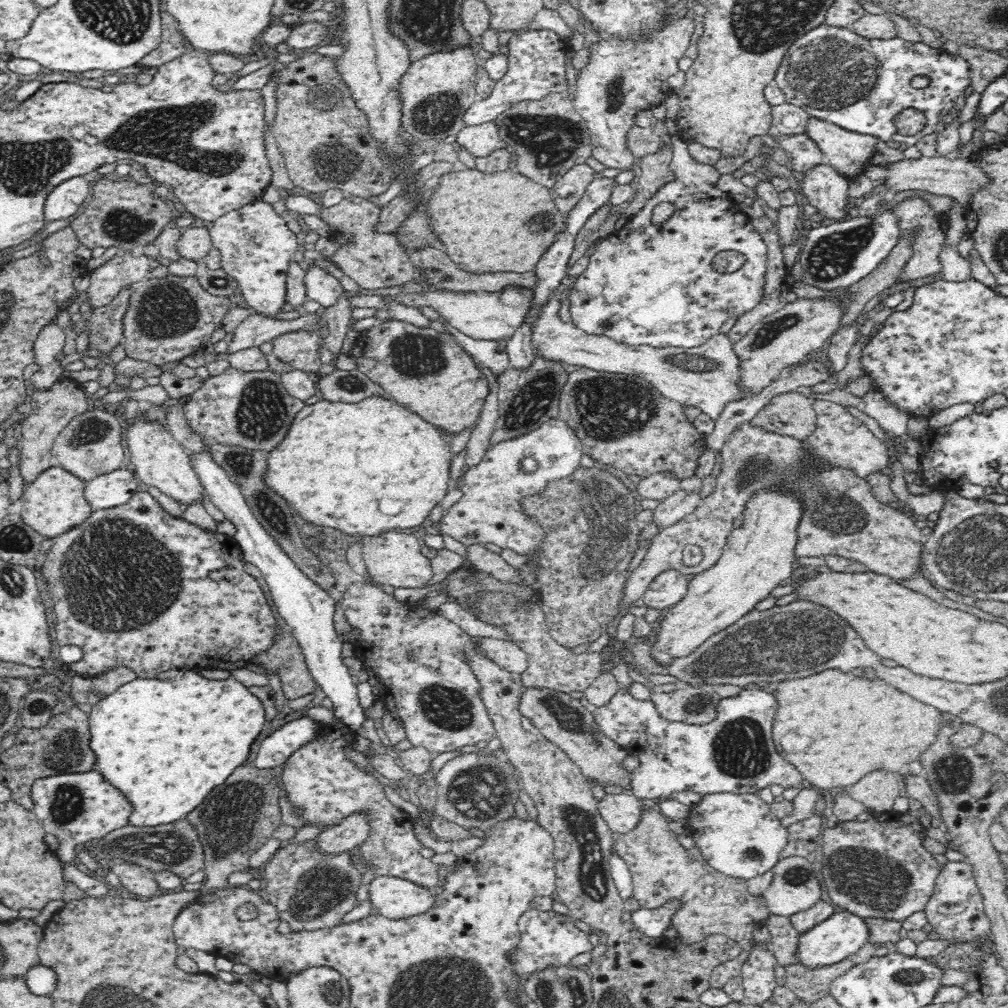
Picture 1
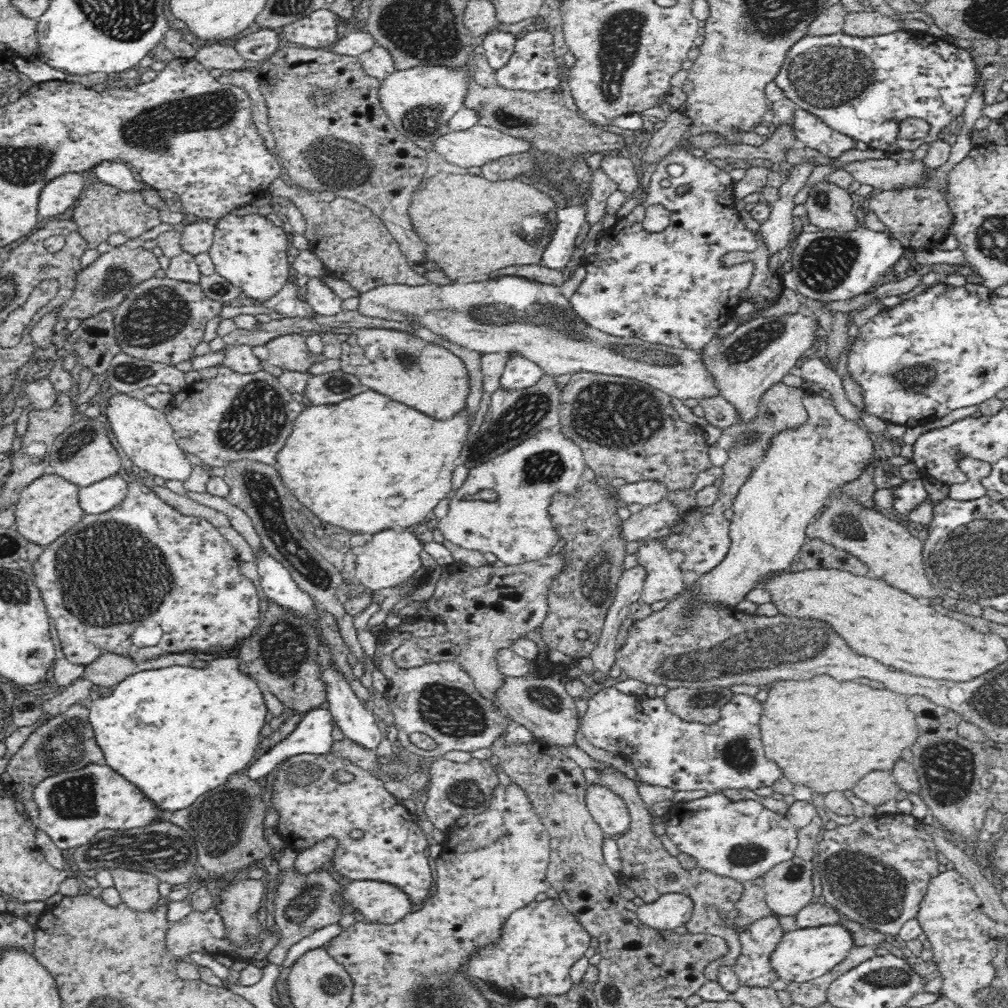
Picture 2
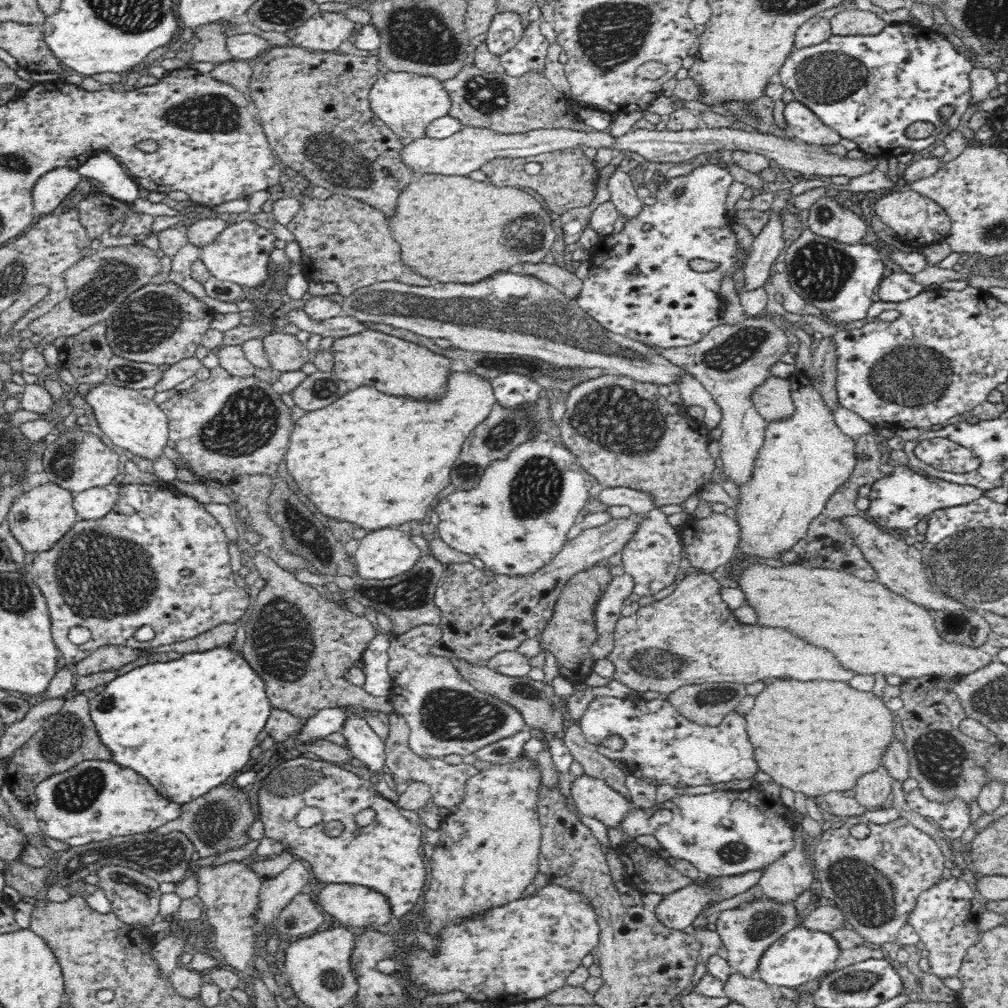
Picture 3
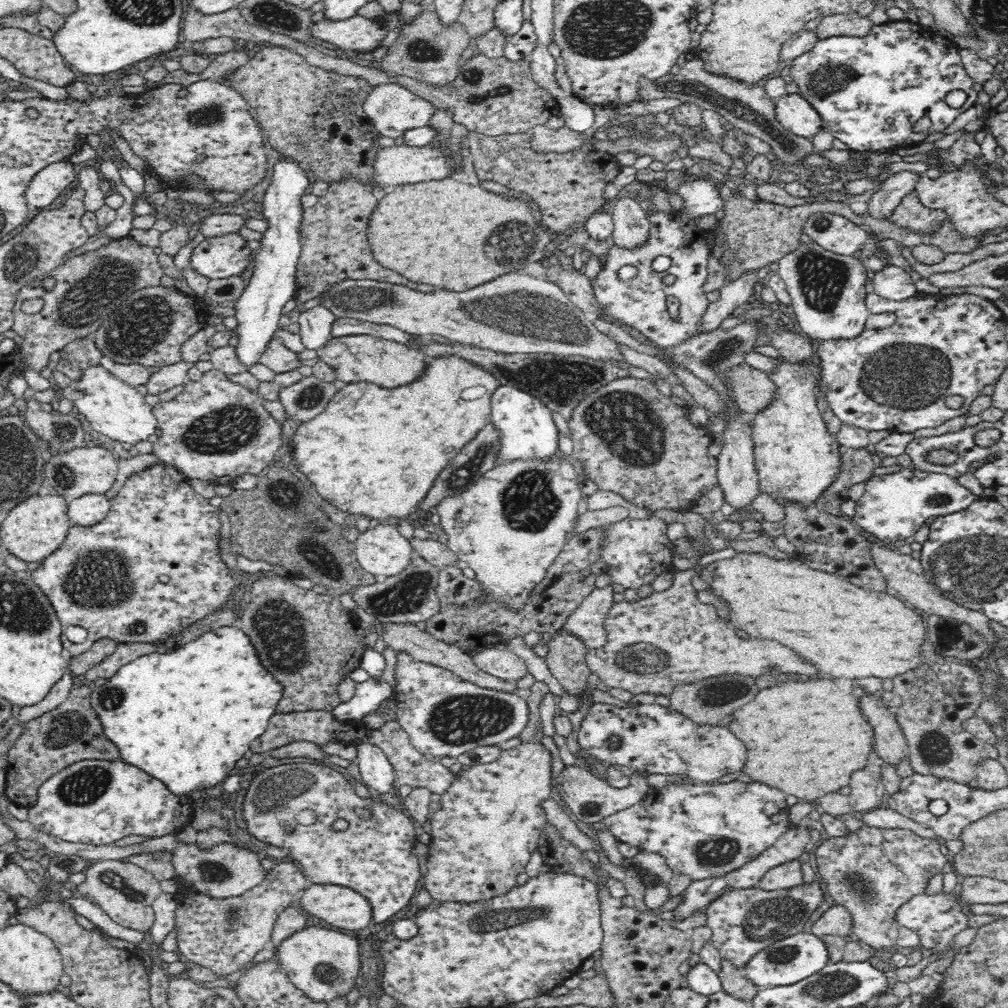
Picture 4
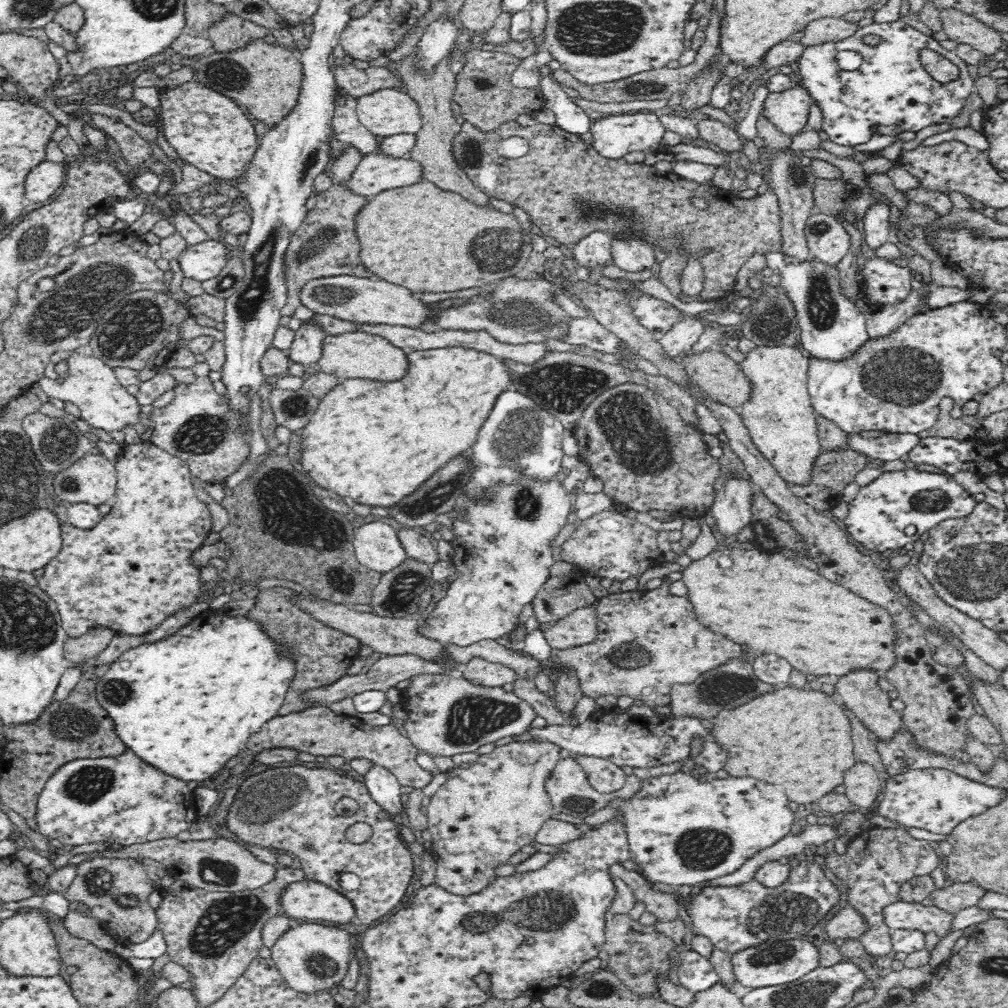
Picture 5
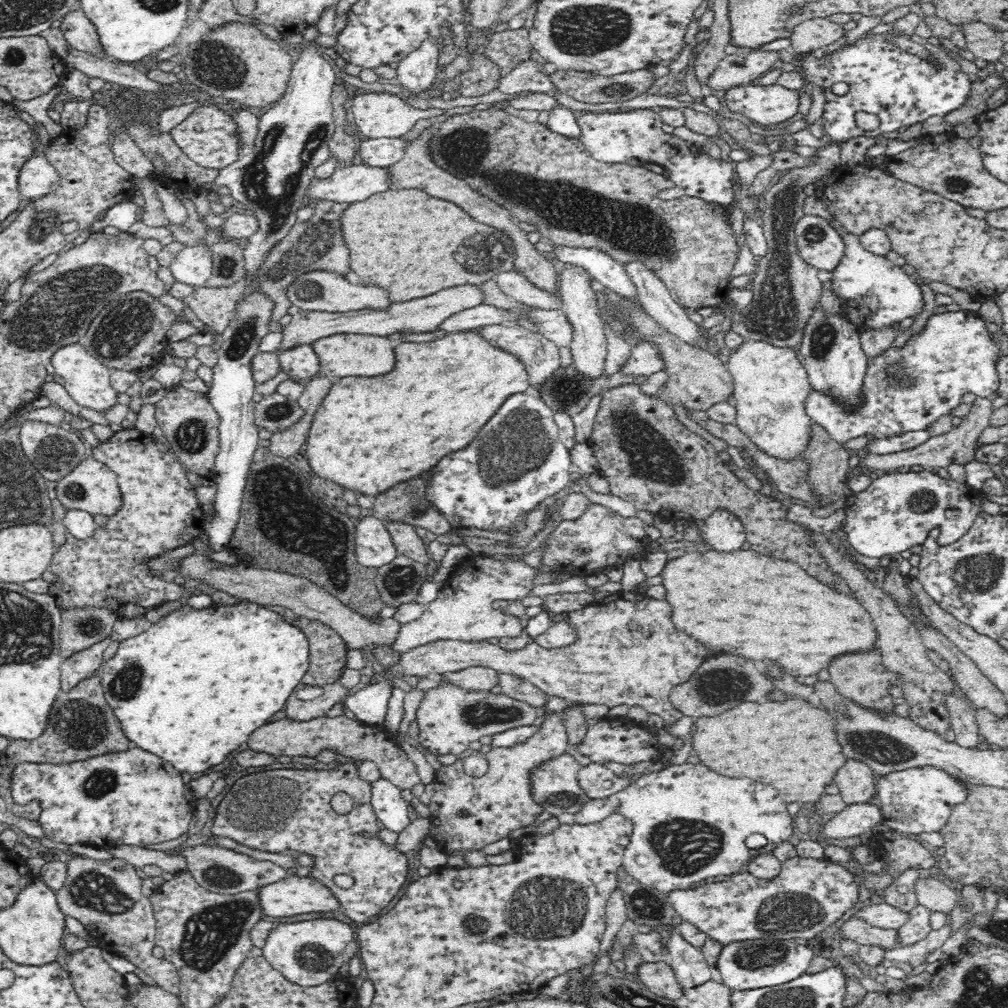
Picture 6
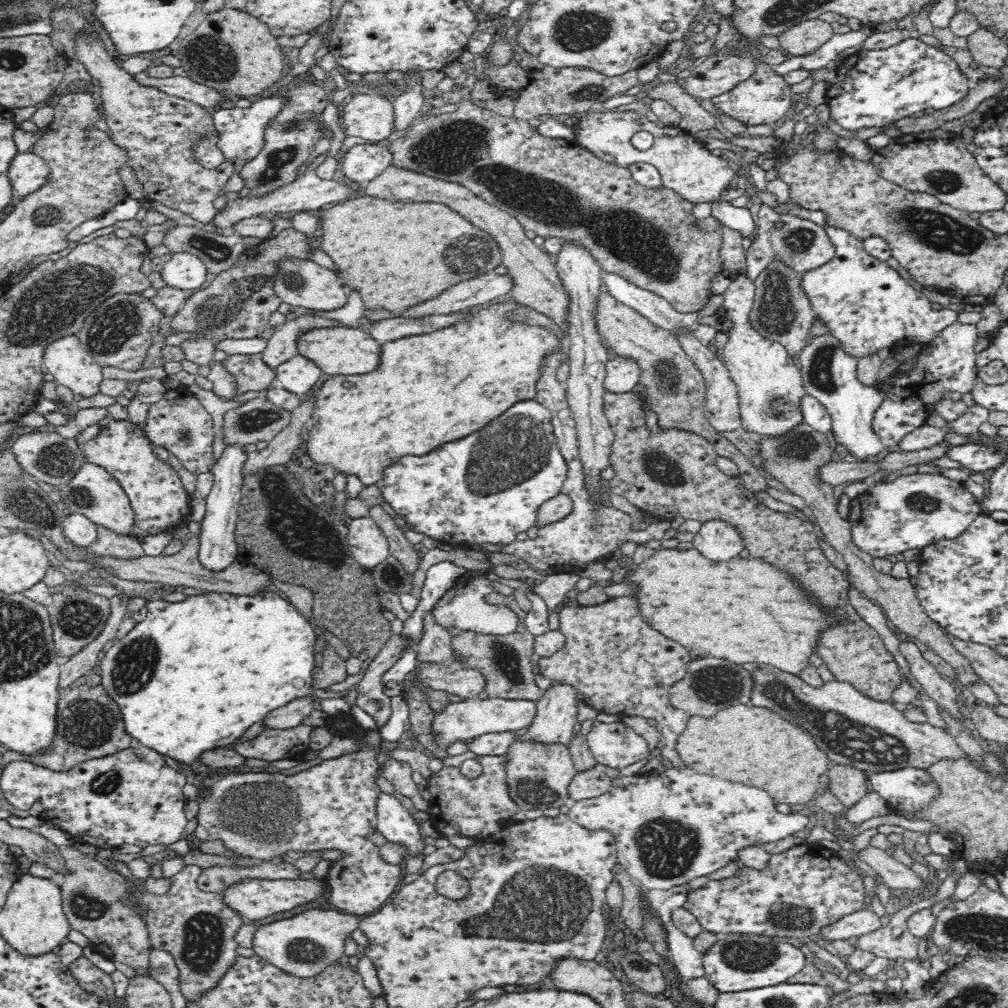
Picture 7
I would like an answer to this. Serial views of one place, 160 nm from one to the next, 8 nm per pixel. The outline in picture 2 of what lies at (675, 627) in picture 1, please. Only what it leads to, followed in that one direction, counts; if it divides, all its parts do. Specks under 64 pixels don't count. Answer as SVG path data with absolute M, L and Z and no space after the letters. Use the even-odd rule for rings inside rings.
M806 394L803 398L808 420L798 428L784 430L772 436L772 446L768 448L764 460L756 466L748 482L740 488L734 502L734 515L729 523L729 550L724 560L710 572L699 575L690 587L692 603L684 605L681 612L684 617L694 610L700 610L704 604L715 608L734 608L746 600L746 596L768 582L772 576L784 574L794 564L794 558L801 552L807 542L805 528L808 522L820 512L828 495L836 488L856 480L870 464L876 464L876 450L866 427L838 413L832 398L826 399L820 394Z

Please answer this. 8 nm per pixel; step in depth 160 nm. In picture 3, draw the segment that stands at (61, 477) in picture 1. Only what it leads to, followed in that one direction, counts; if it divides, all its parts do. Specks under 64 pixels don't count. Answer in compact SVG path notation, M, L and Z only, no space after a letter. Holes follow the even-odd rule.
M55 482L36 486L15 499L7 520L10 532L25 553L50 550L79 521L74 508L74 493Z

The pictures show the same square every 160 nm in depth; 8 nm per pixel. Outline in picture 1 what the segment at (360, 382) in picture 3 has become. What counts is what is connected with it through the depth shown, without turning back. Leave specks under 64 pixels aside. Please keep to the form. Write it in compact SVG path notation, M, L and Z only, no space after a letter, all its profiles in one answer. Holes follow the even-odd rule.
M392 318L392 320L377 322L369 330L359 333L349 355L356 361L357 369L378 383L392 396L393 401L424 418L443 434L458 436L464 430L472 430L478 424L484 402L490 394L488 376L478 370L474 358L462 347L456 337L448 332L440 332L430 327L418 328L414 323Z

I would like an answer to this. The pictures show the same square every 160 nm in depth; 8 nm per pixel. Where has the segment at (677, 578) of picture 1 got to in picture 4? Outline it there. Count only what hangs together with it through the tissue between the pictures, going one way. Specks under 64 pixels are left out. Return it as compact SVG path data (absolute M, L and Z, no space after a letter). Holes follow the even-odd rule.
M650 516L650 518L630 518L610 524L606 527L602 562L610 568L612 581L630 590L638 590L644 585L652 585L658 576L673 571L674 548L668 538L667 524L664 520Z

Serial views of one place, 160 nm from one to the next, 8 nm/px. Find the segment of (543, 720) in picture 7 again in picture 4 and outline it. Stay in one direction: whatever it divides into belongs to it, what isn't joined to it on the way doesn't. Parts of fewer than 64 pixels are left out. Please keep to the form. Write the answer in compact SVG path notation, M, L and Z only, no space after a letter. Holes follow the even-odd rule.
M528 742L521 743L516 747L504 750L504 754L490 762L488 764L474 765L467 770L461 770L458 773L458 778L452 782L450 790L446 792L443 796L440 796L441 808L436 810L436 812L430 813L430 826L432 827L432 832L430 832L431 841L428 845L429 852L426 856L426 866L427 872L425 874L424 887L428 890L431 898L435 902L460 902L470 904L476 901L492 900L498 896L504 896L508 894L514 886L518 885L518 876L524 874L532 854L536 852L537 842L539 841L540 832L544 828L544 823L546 822L545 810L543 807L543 802L550 796L550 790L552 786L550 785L551 780L551 763L552 757L550 751L544 747L542 744Z

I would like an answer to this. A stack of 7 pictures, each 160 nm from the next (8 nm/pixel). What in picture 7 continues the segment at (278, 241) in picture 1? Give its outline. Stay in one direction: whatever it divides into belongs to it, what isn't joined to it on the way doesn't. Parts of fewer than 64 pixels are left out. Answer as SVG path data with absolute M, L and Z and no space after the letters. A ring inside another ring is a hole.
M179 252L171 254L161 270L166 284L182 290L200 289L208 274L206 265L195 254Z

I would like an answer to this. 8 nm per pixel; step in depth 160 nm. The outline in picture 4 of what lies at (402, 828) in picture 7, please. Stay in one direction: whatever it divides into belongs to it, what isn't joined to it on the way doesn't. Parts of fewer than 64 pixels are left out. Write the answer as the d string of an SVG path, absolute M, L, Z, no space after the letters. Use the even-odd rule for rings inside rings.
M370 741L354 744L356 759L363 784L376 795L384 794L395 787L395 774L386 753Z

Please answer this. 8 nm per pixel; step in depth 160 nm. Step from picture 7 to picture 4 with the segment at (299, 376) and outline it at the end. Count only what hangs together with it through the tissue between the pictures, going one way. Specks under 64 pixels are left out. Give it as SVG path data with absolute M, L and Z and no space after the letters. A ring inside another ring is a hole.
M319 304L300 313L299 335L307 350L319 351L331 338L337 316Z

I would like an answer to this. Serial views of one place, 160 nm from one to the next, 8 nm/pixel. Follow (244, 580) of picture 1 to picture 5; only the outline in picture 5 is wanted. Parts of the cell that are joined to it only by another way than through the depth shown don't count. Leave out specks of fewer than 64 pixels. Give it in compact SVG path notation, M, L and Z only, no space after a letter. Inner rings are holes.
M147 441L127 444L124 448L121 448L121 453L114 459L114 462L117 472L117 485L115 496L111 503L111 510L90 530L78 528L68 522L61 524L62 549L58 552L58 555L52 558L51 562L48 562L47 566L44 566L44 574L38 576L37 587L57 604L63 630L69 638L82 638L93 629L98 629L99 627L109 629L115 635L143 638L148 632L156 630L162 622L166 622L170 616L176 616L178 612L182 612L182 610L194 606L196 602L200 602L202 596L206 596L206 594L210 596L212 592L217 594L224 588L217 581L204 582L202 580L202 570L194 564L194 558L192 558L194 552L202 549L204 540L211 533L212 516L210 515L208 504L198 500L198 496L196 496L194 487L192 487L192 474L188 465L183 460L180 461L179 458L168 454L168 452L150 445Z

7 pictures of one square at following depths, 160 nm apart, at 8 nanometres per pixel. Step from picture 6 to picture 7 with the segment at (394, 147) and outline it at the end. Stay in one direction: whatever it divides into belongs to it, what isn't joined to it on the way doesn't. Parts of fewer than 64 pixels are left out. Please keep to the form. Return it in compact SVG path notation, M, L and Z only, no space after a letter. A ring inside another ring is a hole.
M376 143L358 144L345 154L339 175L350 183L368 183L392 165L390 148Z

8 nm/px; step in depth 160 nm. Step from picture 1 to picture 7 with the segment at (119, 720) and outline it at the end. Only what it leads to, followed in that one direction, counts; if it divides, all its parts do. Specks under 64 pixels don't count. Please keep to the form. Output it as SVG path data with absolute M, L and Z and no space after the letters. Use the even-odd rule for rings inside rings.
M273 592L258 597L242 597L237 595L208 593L188 596L186 600L183 600L180 603L164 602L162 599L152 599L151 601L147 601L145 603L145 607L148 611L148 614L146 614L146 620L136 625L126 636L116 640L112 647L105 652L100 664L98 664L100 667L96 670L101 676L101 683L103 688L106 690L106 693L110 696L110 699L116 703L117 708L120 709L120 714L126 728L126 732L129 734L129 736L132 736L136 745L152 748L152 750L156 750L156 752L160 752L160 754L164 754L164 756L168 756L168 758L172 758L172 760L176 760L176 762L194 764L194 762L198 762L198 760L202 758L202 754L204 754L204 752L208 752L208 750L214 750L214 748L226 748L226 746L234 744L234 742L236 742L240 736L244 736L244 734L246 734L246 730L250 728L250 724L254 724L254 722L258 722L258 720L264 720L264 718L266 718L266 716L268 716L272 710L276 710L276 708L280 708L280 706L288 704L292 698L296 698L296 696L313 695L311 672L314 668L314 658L312 658L314 654L312 654L312 652L314 652L316 632L313 630L310 621L305 618L304 615L301 614L299 610L290 603L290 601L288 601L288 599L283 599L281 596Z

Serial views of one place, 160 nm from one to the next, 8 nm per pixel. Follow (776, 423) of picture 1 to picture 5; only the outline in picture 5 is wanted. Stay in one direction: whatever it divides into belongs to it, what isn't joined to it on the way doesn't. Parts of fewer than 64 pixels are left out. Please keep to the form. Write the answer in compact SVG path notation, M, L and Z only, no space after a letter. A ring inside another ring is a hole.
M717 347L692 356L688 356L687 353L683 355L684 369L691 376L690 379L692 379L692 385L694 385L696 391L708 393L714 401L726 404L735 410L740 409L752 398L754 383L752 383L748 374L744 373L744 369L740 367L739 362L732 355L721 352Z

